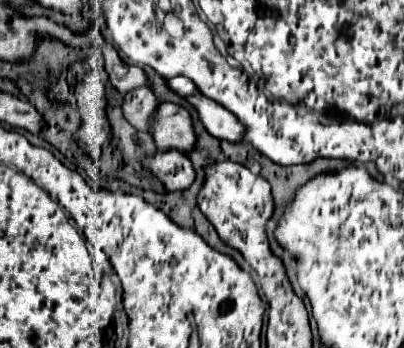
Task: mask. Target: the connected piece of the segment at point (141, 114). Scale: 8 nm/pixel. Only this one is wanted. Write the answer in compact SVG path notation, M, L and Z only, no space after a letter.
M135 87L123 95L121 111L135 129L145 131L145 119L149 119L149 111L153 111L155 105L157 99L149 87Z

